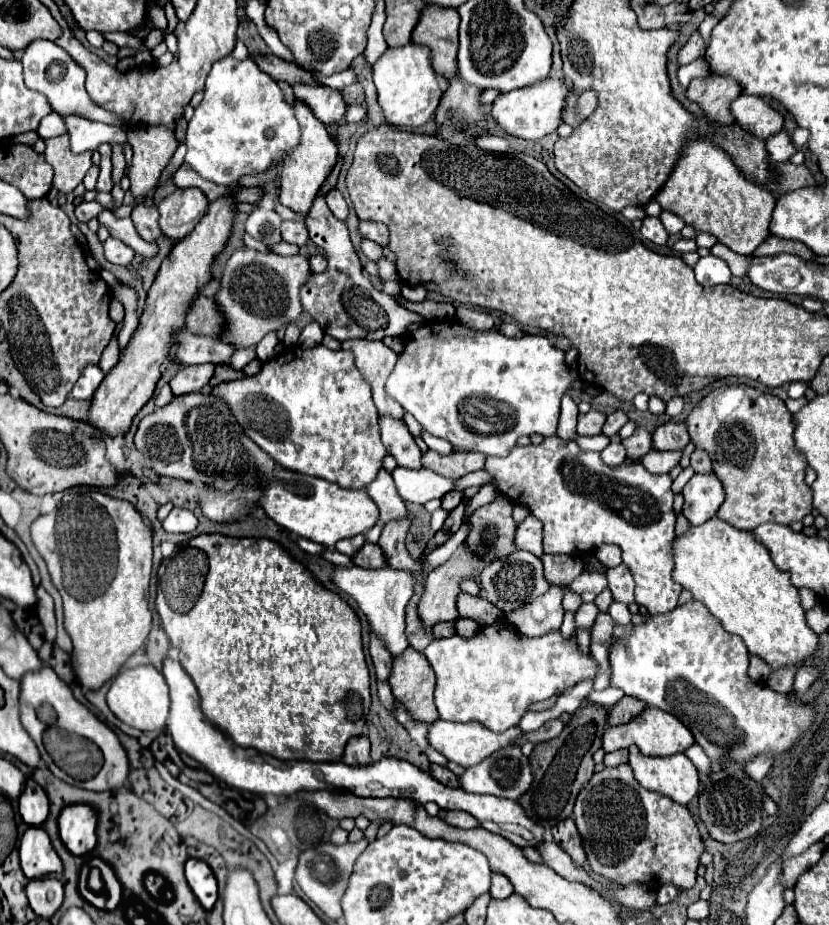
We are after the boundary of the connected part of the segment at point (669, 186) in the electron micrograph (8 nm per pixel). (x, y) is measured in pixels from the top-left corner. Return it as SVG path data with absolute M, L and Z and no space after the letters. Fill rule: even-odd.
M697 138L685 148L655 200L663 210L677 214L687 226L693 226L695 232L709 232L723 246L747 256L769 236L771 214L777 202L767 188L745 180L731 158L707 138Z

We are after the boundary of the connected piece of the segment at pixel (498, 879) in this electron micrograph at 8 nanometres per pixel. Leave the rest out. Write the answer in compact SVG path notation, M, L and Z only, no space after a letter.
M493 874L491 880L493 880L493 884L491 884L489 892L491 892L493 898L507 898L509 894L513 894L513 886L511 886L511 882L509 882L507 876Z

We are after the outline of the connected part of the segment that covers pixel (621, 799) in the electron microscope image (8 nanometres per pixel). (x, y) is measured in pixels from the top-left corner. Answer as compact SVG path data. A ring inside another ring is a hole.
M629 764L593 774L577 796L573 820L583 838L591 870L605 880L617 886L639 882L655 892L663 884L673 884L679 890L695 886L705 842L693 814L687 806L679 806L667 796L643 790L643 786L635 782Z

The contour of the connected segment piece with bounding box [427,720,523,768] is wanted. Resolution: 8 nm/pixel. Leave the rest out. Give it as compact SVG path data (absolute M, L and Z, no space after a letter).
M437 720L437 722L433 722L433 724L429 726L429 736L427 736L427 740L429 740L429 744L431 744L437 752L445 754L447 760L457 762L457 764L463 766L463 768L469 768L469 766L473 766L473 764L479 764L479 762L485 760L487 756L491 756L495 750L501 750L503 746L515 744L515 740L521 738L521 736L523 736L523 732L519 730L519 726L513 726L513 728L505 730L505 732L495 734L493 730L487 730L485 726L479 726L477 722L459 724L459 722Z

